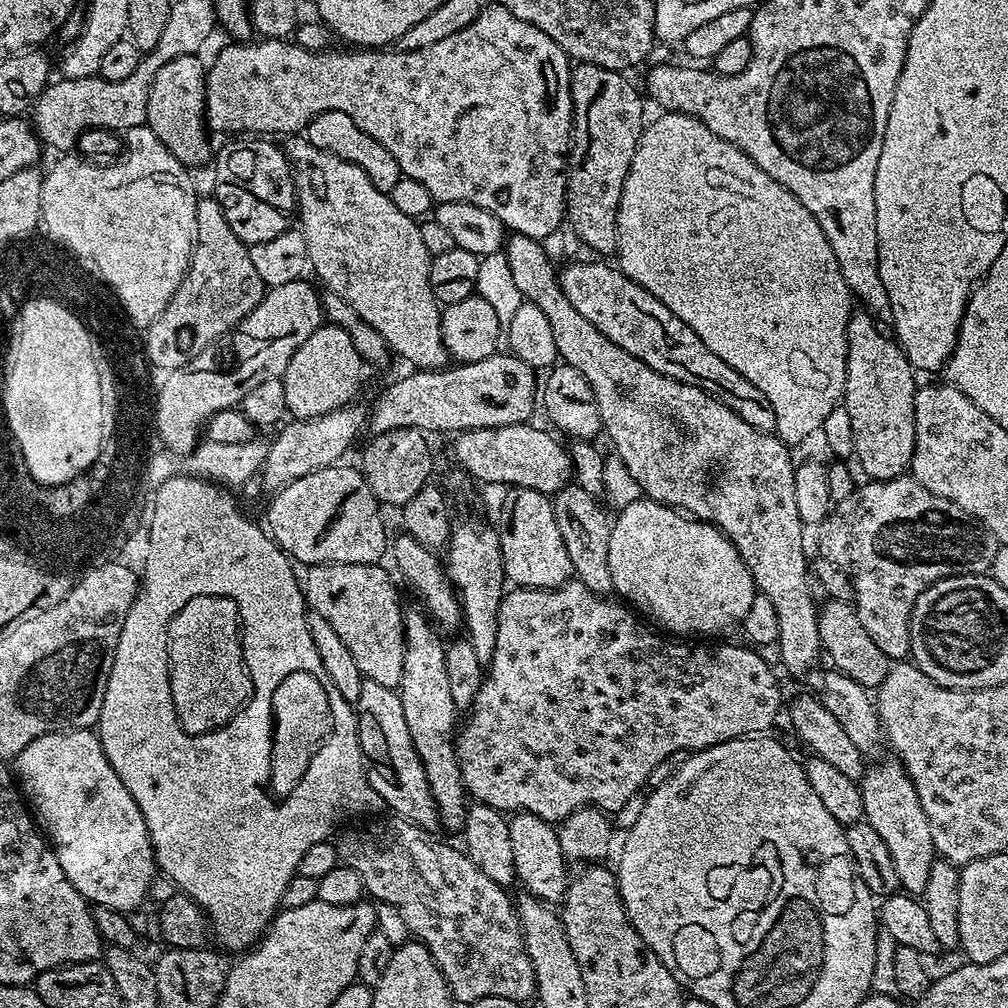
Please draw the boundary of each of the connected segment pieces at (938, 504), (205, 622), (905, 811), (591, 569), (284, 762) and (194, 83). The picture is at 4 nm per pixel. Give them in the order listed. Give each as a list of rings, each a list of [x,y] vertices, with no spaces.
[[[905,474],[898,478],[890,478],[889,480],[868,480],[861,483],[854,488],[853,493],[848,498],[833,503],[828,517],[821,524],[815,525],[814,532],[816,532],[816,544],[820,547],[818,556],[832,563],[838,570],[844,571],[849,576],[849,580],[852,583],[854,607],[858,618],[861,619],[862,626],[866,628],[866,633],[870,634],[871,641],[892,662],[903,661],[912,651],[912,639],[910,638],[912,611],[923,592],[934,582],[938,582],[942,578],[950,578],[951,576],[983,576],[991,573],[994,554],[1000,549],[1001,545],[996,535],[984,527],[980,521],[975,520],[970,514],[966,514],[966,510],[954,506],[954,502],[946,502],[946,498],[938,498],[938,494],[930,494],[930,490],[926,490],[926,486],[918,483],[911,474]]]
[[[199,595],[174,616],[168,627],[168,680],[176,717],[188,735],[215,731],[247,704],[254,686],[244,660],[240,611],[232,599]]]
[[[889,759],[889,764],[872,762],[864,769],[864,777],[858,781],[864,807],[864,820],[874,826],[875,832],[886,842],[890,850],[890,862],[894,862],[894,874],[898,874],[900,888],[909,896],[919,897],[926,890],[930,866],[938,859],[934,837],[930,835],[930,822],[922,802],[918,802],[918,790],[906,774],[899,760]]]
[[[569,482],[562,490],[555,492],[551,502],[562,542],[566,542],[566,554],[570,554],[575,579],[582,581],[597,596],[607,597],[613,591],[610,578],[610,516],[600,509],[601,501],[597,497],[586,494],[586,490],[575,482]]]
[[[295,672],[272,695],[272,769],[268,788],[276,798],[288,796],[302,782],[314,754],[332,732],[332,711],[325,681],[314,674]]]
[[[199,55],[174,58],[174,62],[166,62],[162,66],[162,70],[158,70],[158,74],[150,86],[148,123],[146,125],[160,139],[162,146],[166,146],[166,150],[170,150],[170,154],[174,154],[174,158],[178,158],[178,162],[182,162],[192,170],[196,170],[199,164],[204,164],[207,160],[209,163],[214,156],[214,148],[208,145],[210,132],[206,127],[204,119],[204,77],[206,75],[206,64],[205,61],[202,62],[200,59]]]

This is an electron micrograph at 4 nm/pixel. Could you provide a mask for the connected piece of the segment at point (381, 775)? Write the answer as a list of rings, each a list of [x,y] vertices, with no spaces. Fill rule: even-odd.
[[[373,680],[362,682],[362,691],[358,694],[358,702],[354,706],[357,716],[360,718],[360,745],[364,751],[365,761],[370,765],[368,768],[368,781],[374,790],[383,798],[385,805],[395,815],[403,820],[417,824],[425,830],[439,829],[441,827],[440,815],[436,809],[434,798],[430,794],[430,782],[426,782],[426,770],[422,758],[418,758],[418,750],[414,750],[414,741],[410,739],[410,729],[406,726],[406,714],[402,711],[402,698],[399,691],[387,688]]]

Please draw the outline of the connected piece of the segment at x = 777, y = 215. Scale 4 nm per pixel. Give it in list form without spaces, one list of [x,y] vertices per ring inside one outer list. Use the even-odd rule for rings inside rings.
[[[664,112],[653,124],[651,121],[645,127],[638,142],[638,150],[634,150],[634,162],[630,162],[630,170],[626,174],[626,186],[622,186],[622,202],[618,210],[618,242],[616,243],[615,255],[620,256],[620,261],[618,261],[620,271],[624,272],[634,282],[638,282],[638,286],[650,290],[650,294],[654,294],[654,298],[658,298],[670,311],[678,314],[678,318],[682,318],[682,322],[686,322],[686,326],[690,326],[694,330],[694,334],[698,334],[698,338],[702,338],[702,342],[706,342],[706,346],[710,346],[710,350],[714,350],[714,354],[718,354],[718,358],[722,358],[722,362],[726,362],[726,366],[738,370],[738,374],[742,374],[747,380],[754,382],[754,386],[758,386],[758,390],[762,390],[762,394],[766,394],[770,406],[774,406],[775,435],[779,436],[785,444],[795,446],[799,440],[804,440],[807,436],[814,434],[816,436],[821,431],[827,415],[838,404],[838,389],[842,384],[842,354],[848,351],[848,319],[851,318],[854,311],[854,297],[838,270],[838,264],[830,250],[830,242],[826,238],[826,234],[822,234],[822,226],[818,226],[814,214],[810,214],[810,210],[806,210],[806,206],[802,206],[802,202],[798,202],[798,198],[794,194],[790,194],[790,190],[786,190],[781,184],[774,182],[774,178],[770,178],[770,174],[766,174],[766,170],[759,168],[742,149],[718,138],[718,134],[710,131],[698,118],[681,112]]]

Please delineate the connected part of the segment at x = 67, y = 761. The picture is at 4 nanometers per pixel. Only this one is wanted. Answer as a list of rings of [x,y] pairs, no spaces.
[[[92,730],[42,734],[42,738],[34,738],[34,742],[30,742],[30,746],[26,746],[26,750],[22,750],[14,758],[14,776],[18,781],[19,791],[22,793],[27,807],[30,809],[41,833],[46,837],[52,853],[58,858],[58,866],[62,866],[62,874],[66,874],[66,878],[70,878],[74,890],[78,890],[78,894],[82,894],[89,905],[101,904],[125,914],[132,914],[132,911],[147,898],[148,887],[151,886],[152,879],[158,876],[156,856],[152,852],[152,839],[146,830],[142,810],[138,810],[138,802],[134,802],[134,798],[130,798],[130,790],[126,790],[126,786],[122,786],[122,778],[118,778],[118,774],[114,774],[114,766],[110,766],[106,754],[102,750],[99,735]]]

